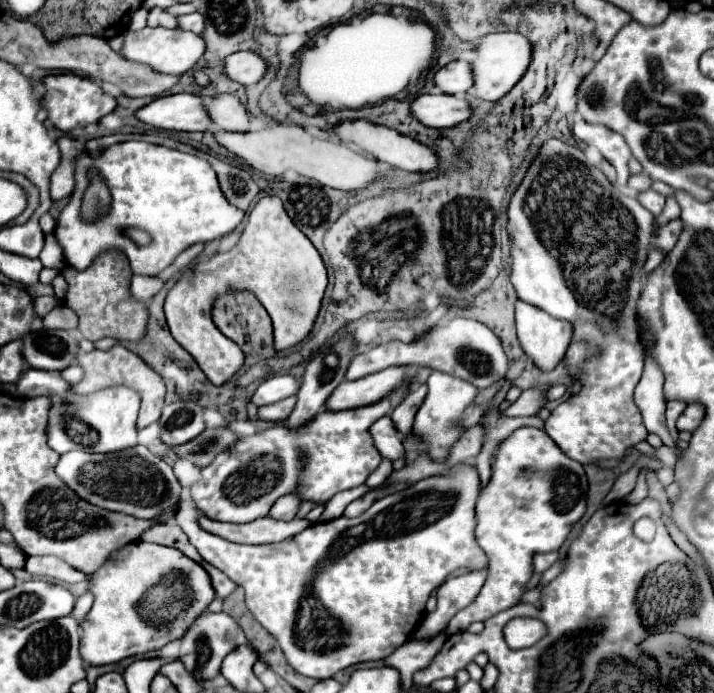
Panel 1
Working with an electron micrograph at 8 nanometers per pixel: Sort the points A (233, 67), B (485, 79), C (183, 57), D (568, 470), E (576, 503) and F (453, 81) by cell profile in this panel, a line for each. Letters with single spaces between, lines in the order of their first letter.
A
B
C
D E
F

